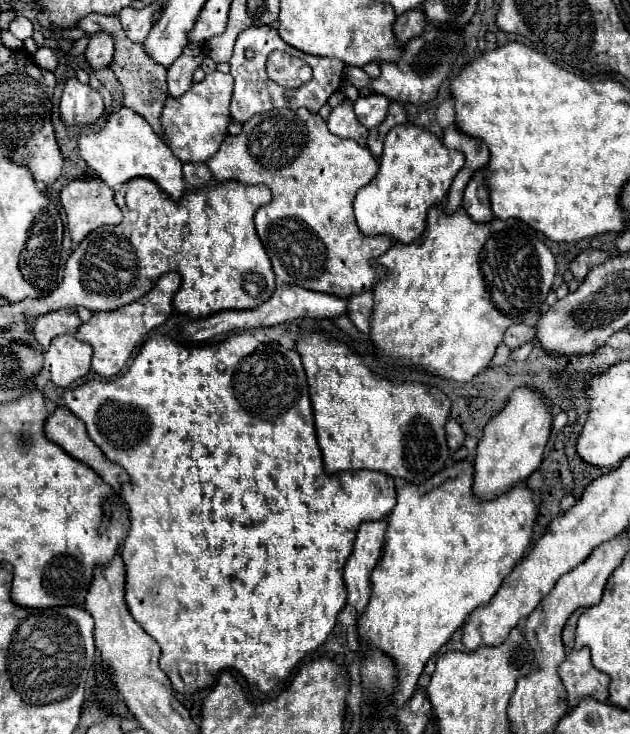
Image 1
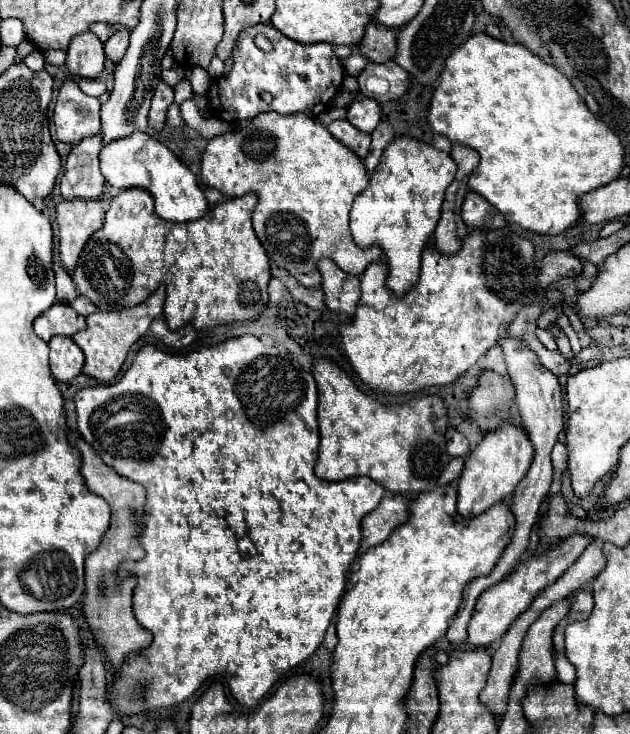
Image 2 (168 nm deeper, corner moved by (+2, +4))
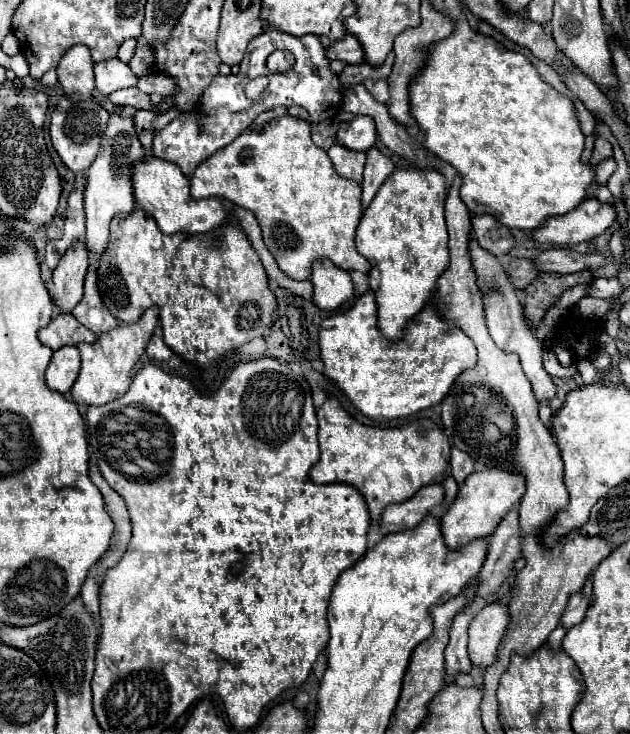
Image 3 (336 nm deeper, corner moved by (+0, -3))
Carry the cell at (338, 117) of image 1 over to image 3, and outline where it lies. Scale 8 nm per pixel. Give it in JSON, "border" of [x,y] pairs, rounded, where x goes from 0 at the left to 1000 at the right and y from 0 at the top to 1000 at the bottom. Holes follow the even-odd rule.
{"border":[[[529,198],[519,211],[525,214],[525,222],[532,228],[532,233],[548,241],[557,244],[563,249],[576,247],[576,228],[579,228],[579,208],[573,206],[554,206],[541,198]]]}

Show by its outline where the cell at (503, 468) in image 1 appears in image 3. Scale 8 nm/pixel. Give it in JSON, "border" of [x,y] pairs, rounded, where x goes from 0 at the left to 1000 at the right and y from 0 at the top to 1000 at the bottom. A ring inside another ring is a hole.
{"border":[[[776,636],[770,642],[748,644],[738,658],[732,661],[725,680],[719,683],[716,693],[700,707],[700,726],[706,732],[710,745],[729,748],[748,737],[770,734],[783,729],[786,718],[795,713],[795,707],[811,696],[811,691],[821,691],[827,677],[833,672],[833,655],[824,647],[814,647],[802,639]]]}

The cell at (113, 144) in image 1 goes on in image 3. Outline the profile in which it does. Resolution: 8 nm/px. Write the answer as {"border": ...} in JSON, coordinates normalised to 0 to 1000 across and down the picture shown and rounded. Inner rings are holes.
{"border":[[[249,214],[214,222],[211,225],[211,257],[214,257],[217,282],[237,287],[262,320],[271,320],[271,317],[325,320],[360,304],[360,287],[354,282],[354,274],[348,268],[310,274],[300,266],[300,244],[287,236],[287,230],[278,222],[268,222]]]}

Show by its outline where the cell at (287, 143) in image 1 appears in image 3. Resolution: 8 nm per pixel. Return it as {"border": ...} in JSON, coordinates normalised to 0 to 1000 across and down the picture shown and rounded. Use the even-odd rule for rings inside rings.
{"border":[[[452,157],[446,162],[430,162],[414,178],[392,173],[370,195],[341,206],[341,211],[332,211],[303,241],[303,268],[354,268],[402,287],[424,339],[437,350],[443,366],[468,383],[490,380],[497,353],[510,350],[525,353],[544,369],[583,372],[589,364],[563,337],[563,312],[573,298],[573,252],[557,249],[529,233],[522,211],[494,192],[494,170],[471,159]]]}

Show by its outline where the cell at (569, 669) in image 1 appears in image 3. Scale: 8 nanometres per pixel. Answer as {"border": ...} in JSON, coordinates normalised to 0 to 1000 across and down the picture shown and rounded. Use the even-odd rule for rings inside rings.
{"border":[[[935,783],[932,786],[932,794],[925,797],[925,805],[916,805],[913,811],[906,811],[906,816],[903,816],[903,822],[900,822],[900,830],[897,830],[897,835],[894,835],[894,841],[890,841],[890,851],[897,854],[897,857],[906,857],[910,851],[916,851],[916,849],[922,849],[925,846],[925,841],[929,841],[929,832],[932,832],[932,827],[935,827],[935,819],[938,819],[938,802],[941,802],[941,792],[938,792],[941,786]]]}

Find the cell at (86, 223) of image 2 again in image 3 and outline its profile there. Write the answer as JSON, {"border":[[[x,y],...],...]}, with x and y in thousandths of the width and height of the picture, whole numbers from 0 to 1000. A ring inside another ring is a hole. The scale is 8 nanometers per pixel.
{"border":[[[122,328],[87,364],[75,396],[81,402],[81,410],[94,418],[94,426],[113,426],[132,405],[132,380],[138,361],[138,339],[132,328]]]}

